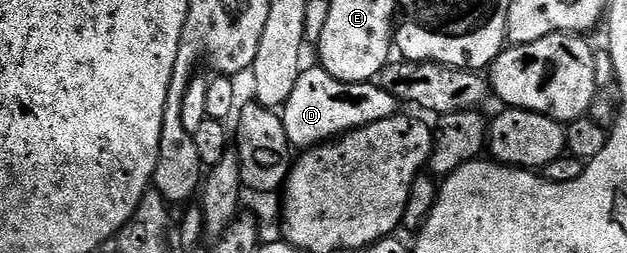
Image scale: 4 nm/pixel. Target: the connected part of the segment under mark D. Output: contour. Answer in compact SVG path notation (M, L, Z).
M318 65L302 71L299 81L295 81L295 90L291 92L291 97L287 97L280 117L283 121L283 129L289 138L290 148L308 149L320 147L322 143L336 140L342 135L349 134L350 131L358 131L360 127L375 125L375 121L387 121L391 116L398 114L398 111L399 101L394 95L387 93L387 89L383 89L380 82L344 83L331 77L331 73L327 73Z

